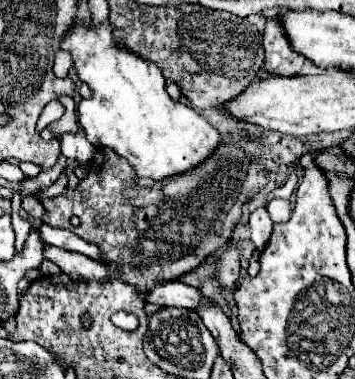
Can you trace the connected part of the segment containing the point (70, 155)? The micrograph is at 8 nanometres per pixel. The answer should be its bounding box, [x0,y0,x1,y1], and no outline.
[60,130,94,166]

